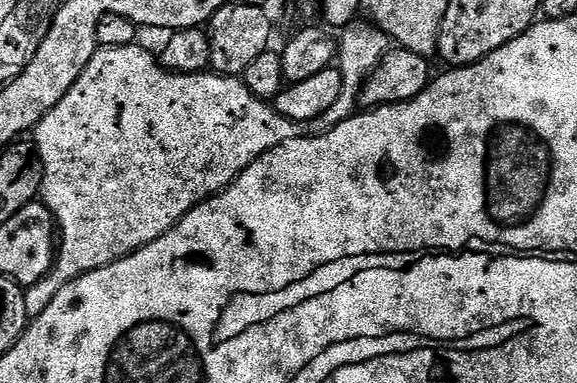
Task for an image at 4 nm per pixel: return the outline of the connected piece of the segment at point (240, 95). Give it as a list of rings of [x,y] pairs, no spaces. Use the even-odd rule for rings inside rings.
[[[363,21],[363,23],[355,25],[354,40],[351,41],[350,47],[354,51],[343,50],[340,55],[340,70],[342,72],[340,101],[336,101],[336,105],[332,105],[332,109],[328,109],[328,113],[316,117],[311,123],[297,123],[291,119],[285,119],[279,111],[274,110],[267,100],[257,99],[246,88],[246,84],[242,82],[241,78],[213,73],[180,75],[177,71],[167,71],[161,62],[155,56],[153,59],[141,45],[98,49],[88,63],[87,68],[81,73],[79,80],[64,94],[63,100],[55,108],[52,108],[32,131],[32,142],[42,162],[40,199],[41,202],[46,204],[47,209],[54,218],[56,254],[54,265],[51,267],[50,272],[36,285],[26,288],[28,313],[32,317],[44,313],[44,309],[48,309],[48,305],[52,305],[52,297],[56,297],[56,293],[60,293],[60,289],[64,289],[64,285],[68,285],[73,279],[79,279],[84,273],[92,273],[104,265],[115,263],[116,260],[123,259],[125,255],[131,255],[133,251],[139,251],[144,245],[156,241],[164,233],[168,233],[193,207],[198,203],[206,202],[211,195],[217,195],[218,192],[226,190],[245,167],[252,165],[252,161],[259,159],[265,151],[271,151],[277,143],[307,135],[322,135],[325,131],[332,130],[336,125],[340,125],[344,120],[355,114],[356,108],[360,103],[362,87],[366,84],[366,78],[378,68],[379,61],[385,57],[387,51],[391,50],[392,40],[380,28]]]

